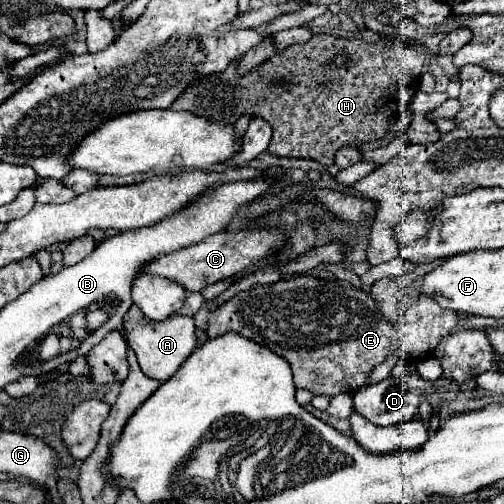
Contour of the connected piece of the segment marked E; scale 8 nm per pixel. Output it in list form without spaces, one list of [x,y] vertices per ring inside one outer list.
[[[295,276],[289,280],[279,280],[271,286],[257,286],[247,292],[235,294],[231,300],[227,300],[223,306],[213,310],[209,314],[209,338],[217,338],[225,332],[237,332],[273,352],[283,356],[295,376],[295,386],[305,388],[313,392],[315,396],[337,396],[343,394],[345,390],[355,392],[359,386],[363,386],[369,370],[373,370],[377,364],[385,362],[391,352],[397,356],[405,356],[409,364],[419,364],[425,358],[429,358],[431,352],[435,352],[437,344],[459,330],[459,314],[447,308],[441,308],[435,298],[431,296],[417,296],[409,298],[401,304],[403,312],[399,322],[393,326],[389,324],[383,314],[377,308],[375,298],[361,290],[355,288],[347,282],[323,282],[313,276]]]

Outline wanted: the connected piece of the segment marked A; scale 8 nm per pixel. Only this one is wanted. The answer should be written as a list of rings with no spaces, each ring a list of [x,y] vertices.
[[[131,306],[123,320],[123,326],[127,332],[127,342],[137,354],[141,370],[145,372],[145,376],[155,378],[159,382],[165,382],[167,378],[171,378],[177,372],[177,368],[197,348],[195,324],[193,324],[193,318],[189,318],[189,316],[171,316],[161,322],[149,322],[147,318],[141,318],[137,306]]]

